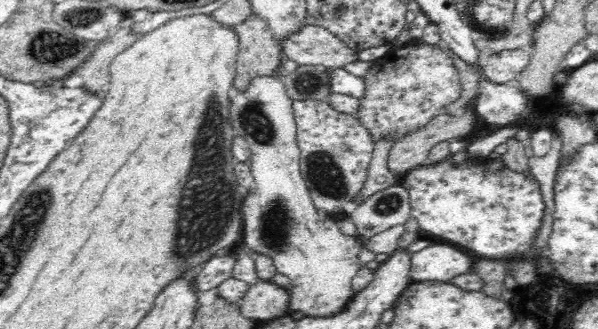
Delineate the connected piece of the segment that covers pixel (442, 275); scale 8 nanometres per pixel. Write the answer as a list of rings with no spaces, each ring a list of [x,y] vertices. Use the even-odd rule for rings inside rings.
[[[433,242],[412,254],[410,278],[413,282],[448,283],[458,275],[472,273],[473,264],[473,258],[458,247],[445,242]]]

